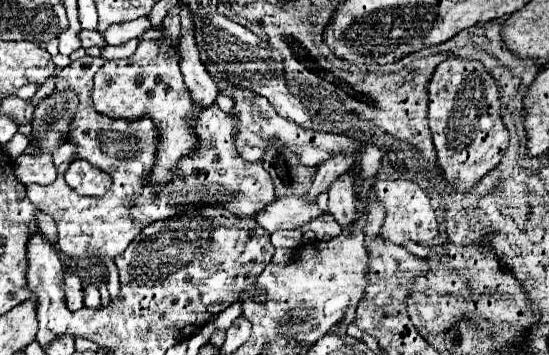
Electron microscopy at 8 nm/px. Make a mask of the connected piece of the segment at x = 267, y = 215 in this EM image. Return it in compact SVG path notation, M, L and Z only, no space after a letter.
M283 196L273 200L273 204L267 204L267 208L257 212L253 220L273 234L275 230L299 228L321 214L323 212L317 208L317 204L309 204L305 196Z

